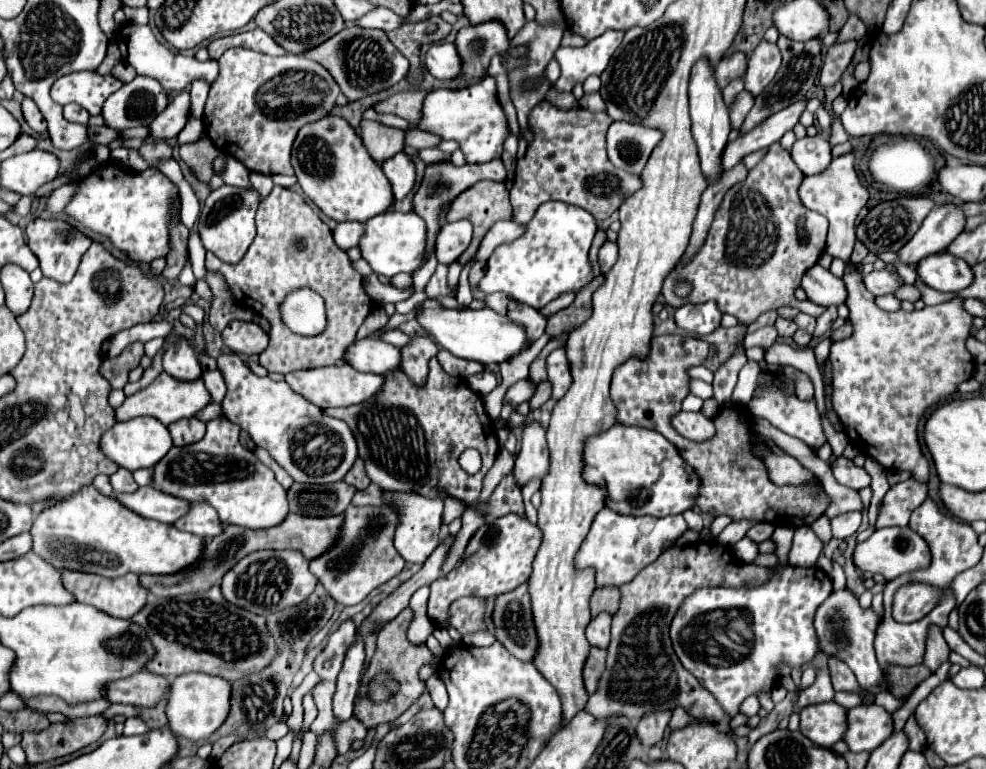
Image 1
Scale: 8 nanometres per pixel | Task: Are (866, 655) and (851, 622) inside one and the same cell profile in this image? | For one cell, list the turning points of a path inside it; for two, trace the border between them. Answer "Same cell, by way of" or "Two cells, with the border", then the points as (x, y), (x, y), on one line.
Same cell, by way of (857, 639)

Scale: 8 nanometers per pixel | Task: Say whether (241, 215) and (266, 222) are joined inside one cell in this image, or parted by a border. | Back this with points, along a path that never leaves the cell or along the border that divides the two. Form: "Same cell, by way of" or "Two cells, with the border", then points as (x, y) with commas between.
Two cells, with the border (206, 252), (212, 252), (218, 259), (226, 263), (234, 264), (241, 261), (256, 236), (255, 216), (259, 207)

